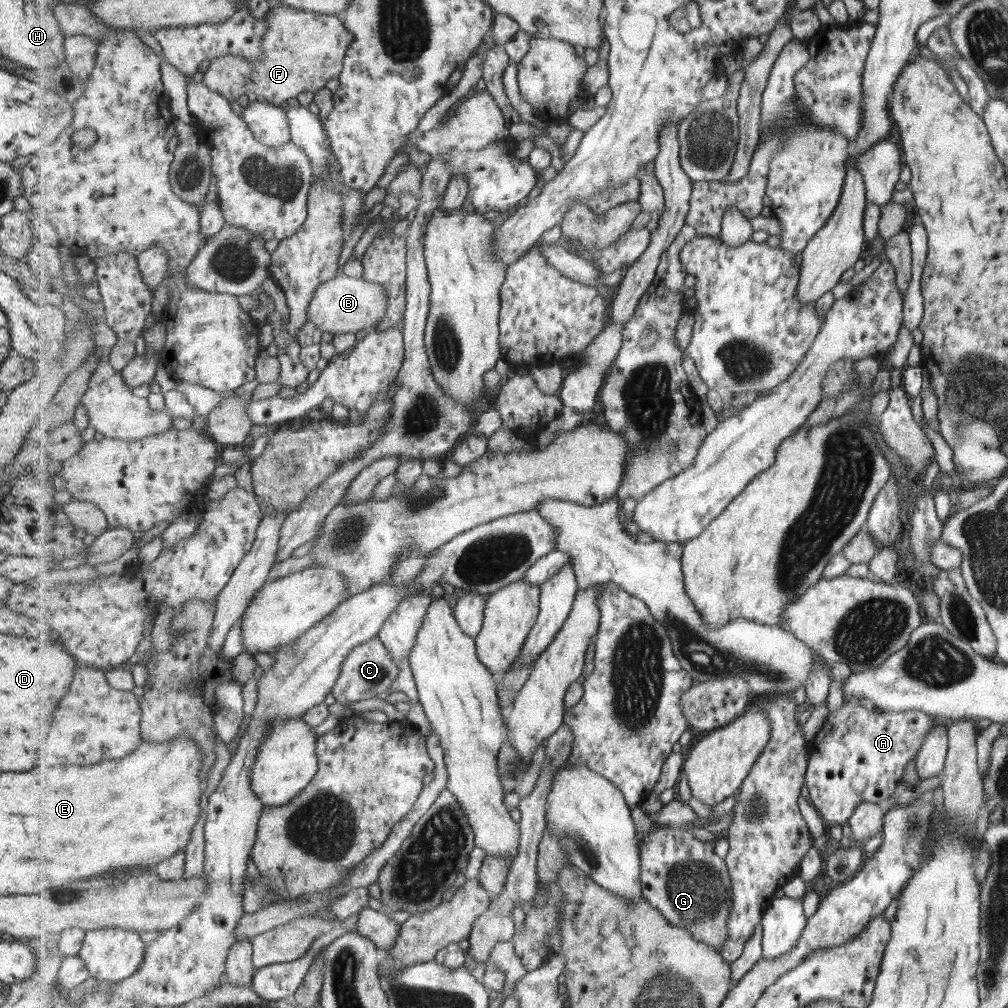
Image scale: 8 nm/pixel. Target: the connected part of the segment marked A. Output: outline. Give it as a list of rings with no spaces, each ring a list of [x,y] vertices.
[[[847,700],[843,709],[828,714],[823,730],[809,745],[806,773],[809,802],[826,825],[845,824],[861,803],[883,804],[902,780],[905,764],[915,758],[933,717],[919,711],[889,713],[877,706],[867,710]]]

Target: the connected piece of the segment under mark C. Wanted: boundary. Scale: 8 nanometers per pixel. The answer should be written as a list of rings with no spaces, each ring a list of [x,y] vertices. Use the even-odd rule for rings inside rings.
[[[377,636],[371,642],[367,642],[363,646],[359,645],[347,655],[340,677],[334,686],[333,695],[337,702],[348,708],[351,702],[369,700],[385,691],[390,692],[394,689],[397,678],[399,678],[399,662],[394,659],[389,649]]]

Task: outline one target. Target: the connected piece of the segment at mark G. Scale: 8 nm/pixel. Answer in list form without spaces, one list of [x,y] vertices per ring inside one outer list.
[[[657,825],[644,839],[641,839],[641,834],[639,834],[639,841],[641,843],[641,882],[643,897],[645,897],[654,907],[657,907],[657,910],[660,910],[671,924],[690,930],[697,941],[709,943],[719,952],[722,952],[722,946],[725,944],[726,938],[728,937],[728,920],[730,919],[730,914],[733,908],[732,878],[727,863],[725,863],[725,859],[716,854],[715,843],[697,840],[695,834],[692,832],[692,827],[682,830],[680,827],[662,827],[661,825]]]

